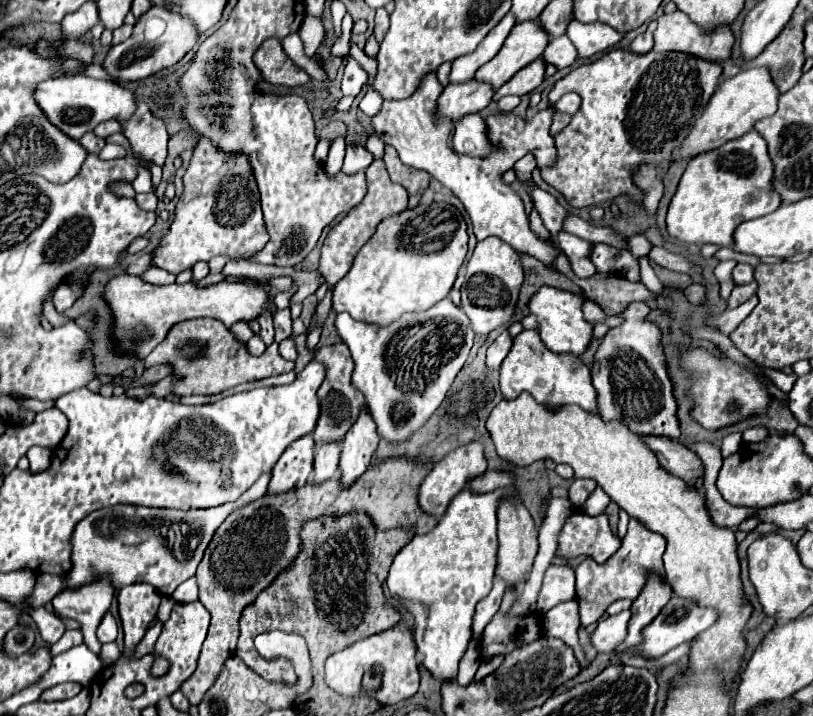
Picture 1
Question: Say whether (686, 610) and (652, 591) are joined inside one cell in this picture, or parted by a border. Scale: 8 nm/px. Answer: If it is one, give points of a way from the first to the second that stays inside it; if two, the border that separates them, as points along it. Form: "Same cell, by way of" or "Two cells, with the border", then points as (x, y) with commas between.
Two cells, with the border (623, 652), (623, 650), (640, 644), (643, 628), (647, 627), (654, 620), (654, 617), (660, 613), (662, 607), (670, 601), (673, 595)

